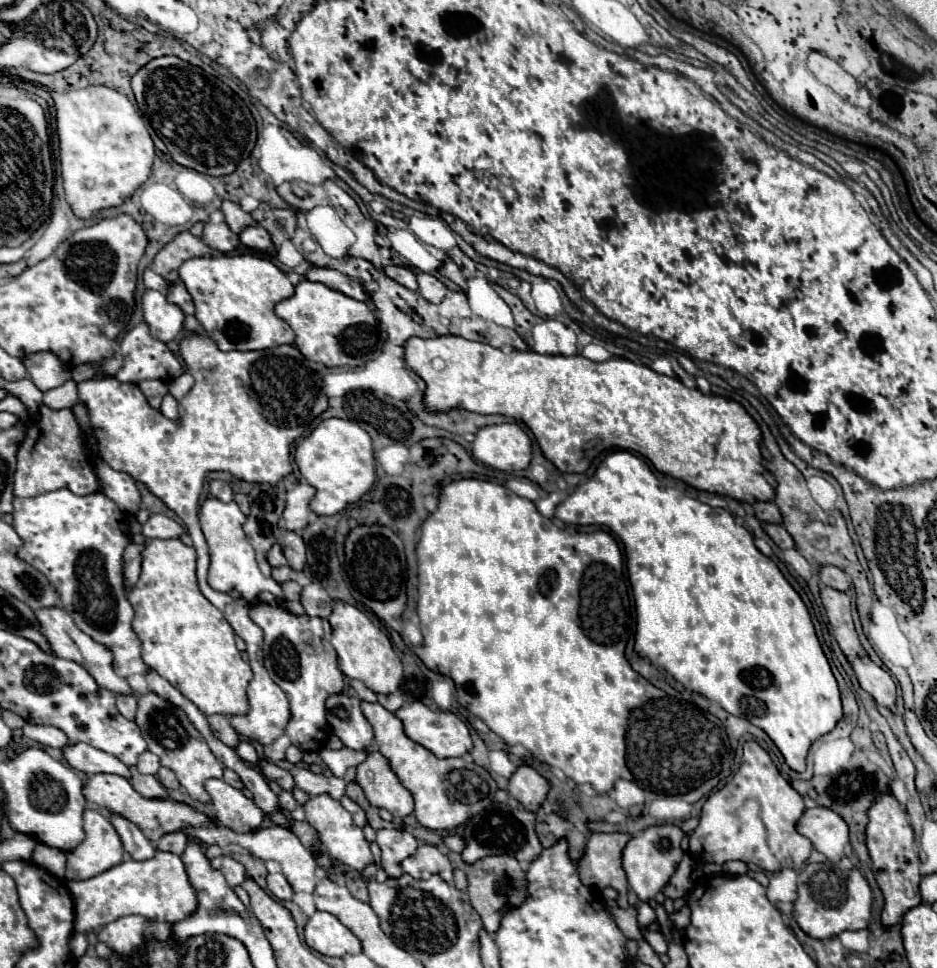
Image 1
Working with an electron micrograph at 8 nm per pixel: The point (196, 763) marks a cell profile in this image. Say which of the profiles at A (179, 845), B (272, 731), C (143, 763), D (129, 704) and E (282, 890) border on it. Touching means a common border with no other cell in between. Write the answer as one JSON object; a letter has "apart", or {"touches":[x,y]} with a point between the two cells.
{"A":"apart","B":"apart","C":{"touches":[155,754]},"D":{"touches":[136,708]},"E":"apart"}

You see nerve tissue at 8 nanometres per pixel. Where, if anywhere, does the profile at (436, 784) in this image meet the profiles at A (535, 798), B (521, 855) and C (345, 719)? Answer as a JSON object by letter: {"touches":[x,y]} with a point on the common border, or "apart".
{"A":"apart","B":{"touches":[468,820]},"C":{"touches":[368,722]}}

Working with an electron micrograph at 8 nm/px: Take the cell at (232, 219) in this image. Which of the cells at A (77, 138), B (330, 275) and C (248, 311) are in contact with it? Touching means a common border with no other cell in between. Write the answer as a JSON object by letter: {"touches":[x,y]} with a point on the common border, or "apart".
{"A":"apart","B":"apart","C":"apart"}

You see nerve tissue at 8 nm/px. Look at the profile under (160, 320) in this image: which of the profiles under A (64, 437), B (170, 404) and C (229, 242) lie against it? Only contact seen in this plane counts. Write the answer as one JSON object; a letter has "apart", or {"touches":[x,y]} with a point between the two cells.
{"A":"apart","B":"apart","C":"apart"}

